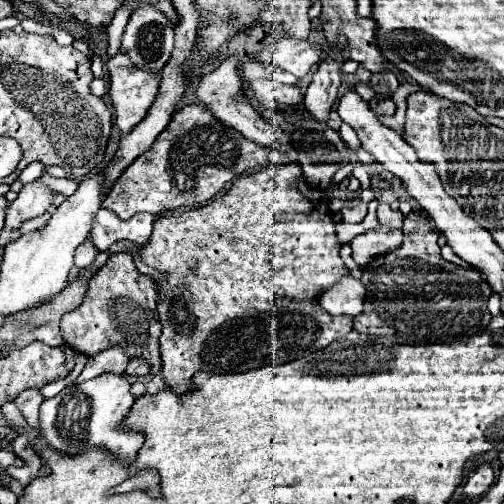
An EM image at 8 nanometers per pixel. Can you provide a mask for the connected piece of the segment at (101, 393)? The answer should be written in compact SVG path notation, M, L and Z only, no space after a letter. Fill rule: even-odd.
M102 374L98 378L76 384L74 388L62 390L58 396L44 400L40 408L40 434L44 436L48 448L62 452L66 456L76 456L88 448L104 448L118 444L118 450L108 450L124 466L136 460L138 448L144 444L144 434L128 430L122 422L126 420L134 396L130 394L130 380L122 374Z

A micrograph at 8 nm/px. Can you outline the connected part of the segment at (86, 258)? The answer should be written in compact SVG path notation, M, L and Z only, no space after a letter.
M84 240L84 242L74 250L74 264L76 264L78 268L86 268L86 266L92 264L94 256L96 256L94 244L92 244L90 240Z

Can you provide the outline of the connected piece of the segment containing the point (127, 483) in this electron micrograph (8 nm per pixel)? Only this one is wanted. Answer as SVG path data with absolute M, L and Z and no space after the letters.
M144 468L144 470L140 470L136 476L132 476L132 478L124 480L122 484L114 486L110 492L112 492L112 494L124 494L124 492L142 490L142 492L146 492L148 496L158 498L158 496L160 496L158 486L160 486L160 474L158 474L158 470L154 470L154 468Z

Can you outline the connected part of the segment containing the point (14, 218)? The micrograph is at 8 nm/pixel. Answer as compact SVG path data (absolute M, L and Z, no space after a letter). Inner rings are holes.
M42 180L24 184L24 188L18 192L18 198L10 202L6 208L4 228L18 230L26 220L44 214L50 204L52 204L52 190Z

